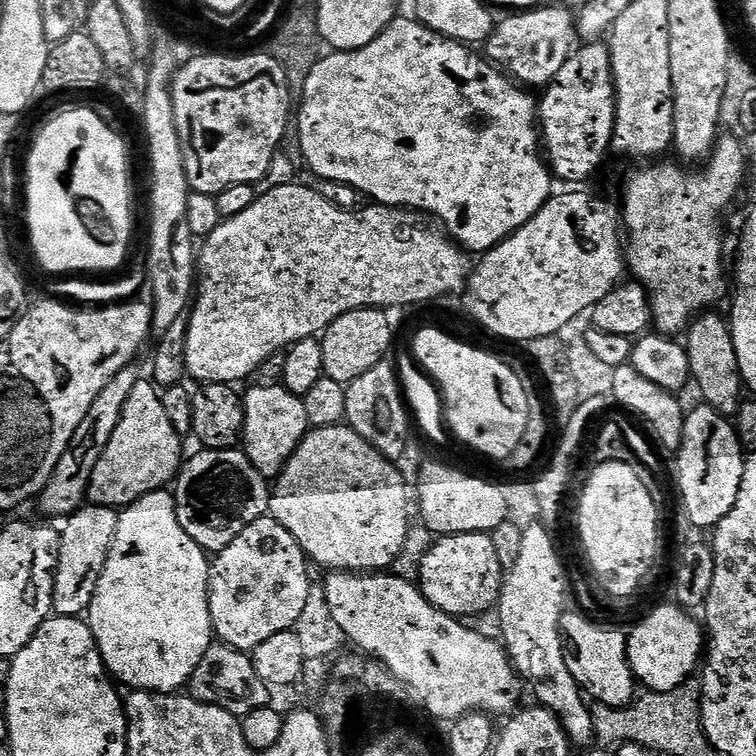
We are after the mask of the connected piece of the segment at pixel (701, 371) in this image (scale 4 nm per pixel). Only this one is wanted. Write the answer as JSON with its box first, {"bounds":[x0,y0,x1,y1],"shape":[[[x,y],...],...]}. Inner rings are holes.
{"bounds":[686,314,745,418],"shape":[[[704,314],[691,325],[687,331],[686,347],[690,358],[694,384],[700,387],[700,392],[705,396],[707,403],[716,411],[732,418],[737,415],[742,405],[740,388],[745,387],[744,379],[740,377],[738,354],[734,350],[734,338],[729,321],[720,316]]]}

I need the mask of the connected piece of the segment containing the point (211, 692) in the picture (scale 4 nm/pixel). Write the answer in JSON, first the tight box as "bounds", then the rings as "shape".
{"bounds":[186,642,268,718],"shape":[[[213,642],[206,654],[202,654],[202,662],[198,662],[198,670],[194,670],[186,688],[198,702],[218,706],[241,718],[254,710],[268,707],[268,684],[258,678],[251,655],[223,642]]]}

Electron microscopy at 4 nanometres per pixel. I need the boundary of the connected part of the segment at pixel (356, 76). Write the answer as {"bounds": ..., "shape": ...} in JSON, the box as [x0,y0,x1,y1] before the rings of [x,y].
{"bounds":[298,18,554,254],"shape":[[[397,18],[387,24],[382,34],[374,38],[374,42],[355,48],[352,52],[336,50],[328,55],[317,60],[314,70],[310,70],[310,78],[306,78],[304,95],[298,101],[302,153],[305,155],[307,167],[311,170],[313,168],[322,179],[333,180],[336,184],[349,184],[350,187],[365,192],[372,199],[369,201],[380,206],[415,210],[429,217],[437,216],[441,220],[439,223],[443,231],[447,232],[461,248],[472,254],[483,254],[497,248],[507,236],[513,236],[522,225],[530,222],[530,218],[541,212],[544,205],[552,199],[554,176],[550,171],[549,161],[541,152],[542,137],[538,127],[537,97],[527,87],[517,84],[511,76],[501,72],[479,51],[430,30],[415,18],[409,20]]]}

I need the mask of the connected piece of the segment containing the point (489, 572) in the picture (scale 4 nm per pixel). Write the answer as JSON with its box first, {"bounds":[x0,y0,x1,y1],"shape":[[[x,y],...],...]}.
{"bounds":[418,532,506,618],"shape":[[[463,532],[453,536],[442,536],[435,541],[422,560],[418,587],[425,598],[446,615],[468,618],[464,616],[480,616],[491,608],[493,611],[499,605],[500,589],[504,586],[505,575],[506,570],[498,562],[491,535],[487,532]]]}

